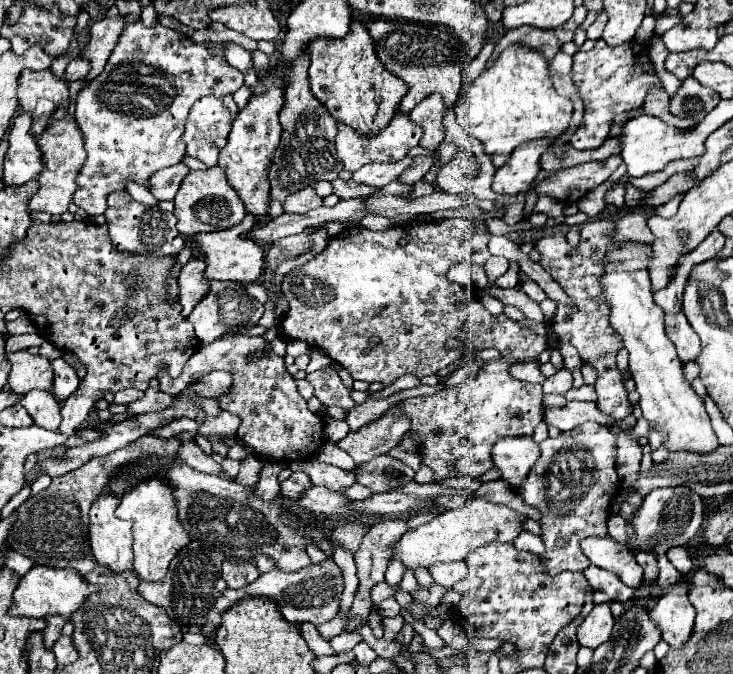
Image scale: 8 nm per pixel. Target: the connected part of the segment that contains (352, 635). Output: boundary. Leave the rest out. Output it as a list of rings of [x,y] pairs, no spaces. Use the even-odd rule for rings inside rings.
[[[343,631],[330,641],[332,648],[340,653],[353,650],[353,648],[363,640],[362,636],[358,632],[346,632]]]

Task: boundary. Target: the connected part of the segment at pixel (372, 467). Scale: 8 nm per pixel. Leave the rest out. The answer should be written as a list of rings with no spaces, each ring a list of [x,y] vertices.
[[[378,455],[372,461],[354,467],[350,473],[356,477],[356,483],[366,485],[374,493],[390,491],[414,479],[414,471],[390,455]]]

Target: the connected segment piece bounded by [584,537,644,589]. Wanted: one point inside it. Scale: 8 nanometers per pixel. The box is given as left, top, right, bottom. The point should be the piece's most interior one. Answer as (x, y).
(604, 553)

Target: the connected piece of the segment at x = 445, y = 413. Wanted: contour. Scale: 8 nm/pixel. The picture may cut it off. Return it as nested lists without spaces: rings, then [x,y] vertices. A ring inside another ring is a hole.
[[[490,361],[482,365],[482,369],[474,379],[468,379],[460,387],[454,387],[454,389],[446,387],[436,395],[412,397],[402,403],[404,413],[412,421],[410,429],[424,437],[422,463],[432,467],[434,481],[440,481],[444,477],[454,477],[456,469],[460,469],[464,477],[470,477],[470,479],[480,477],[482,473],[492,469],[490,451],[498,439],[512,437],[512,435],[532,435],[534,427],[542,421],[542,385],[518,381],[510,375],[508,369],[510,365],[506,361]]]

